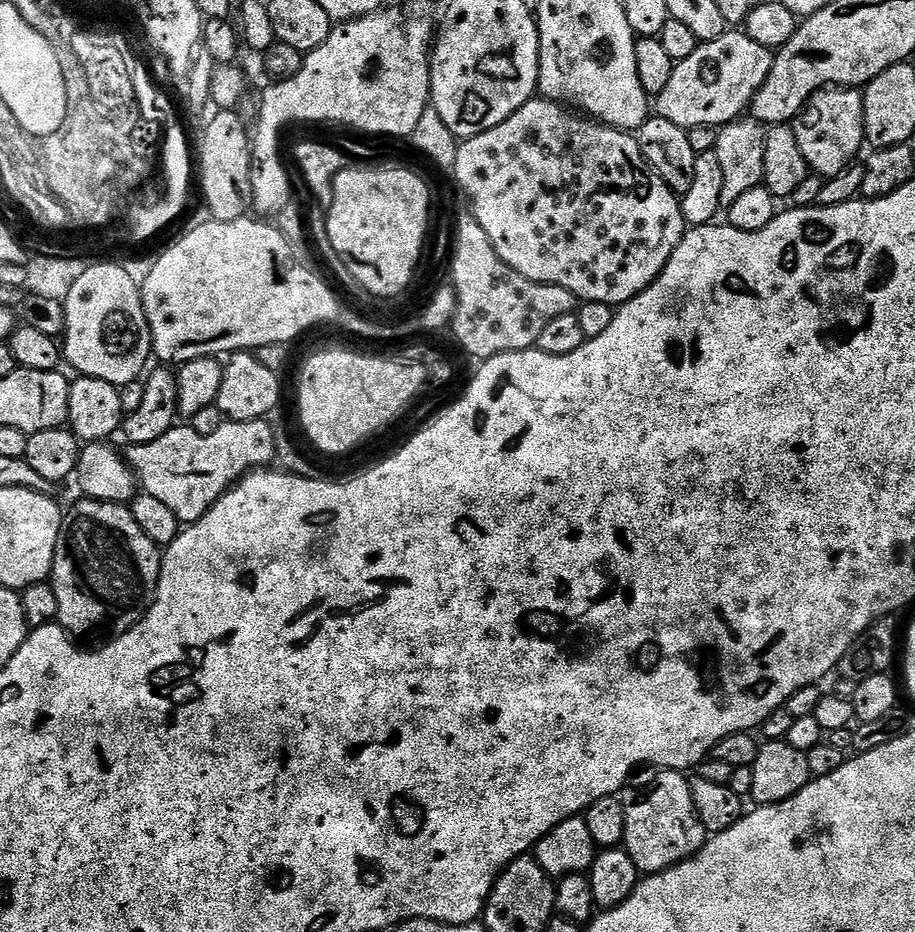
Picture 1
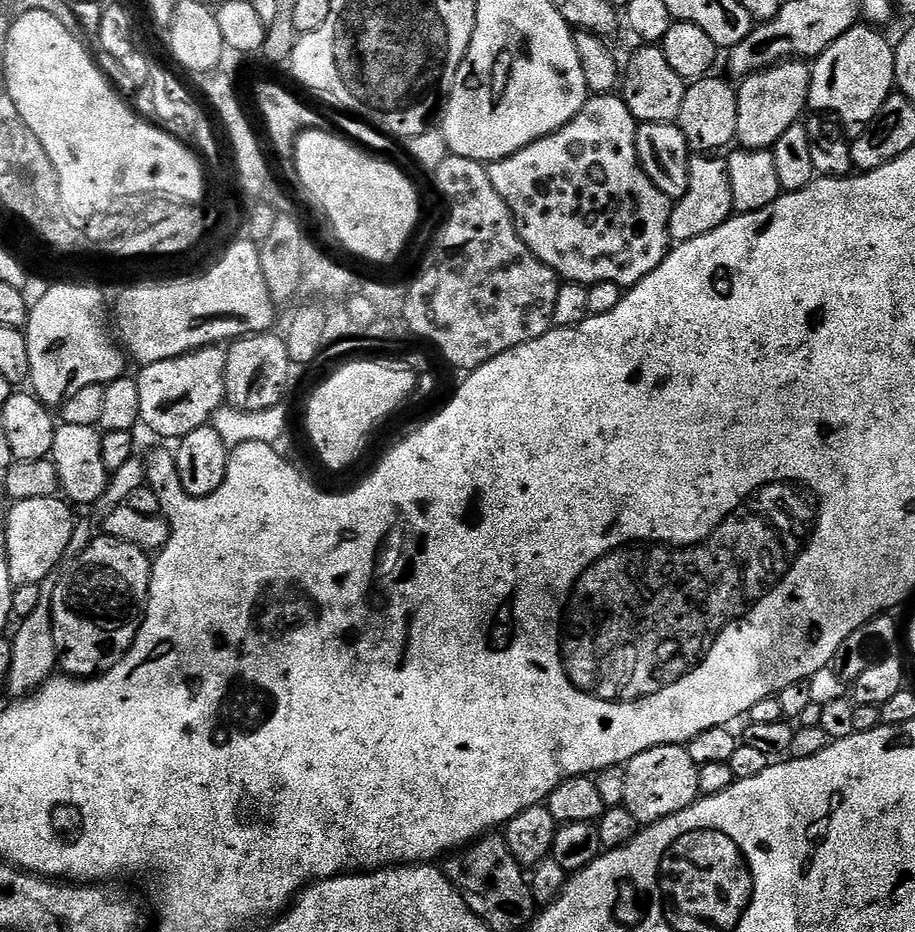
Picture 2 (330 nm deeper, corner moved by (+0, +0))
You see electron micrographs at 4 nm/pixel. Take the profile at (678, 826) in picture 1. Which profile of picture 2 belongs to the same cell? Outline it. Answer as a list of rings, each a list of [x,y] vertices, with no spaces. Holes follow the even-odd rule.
[[[666,744],[662,748],[646,750],[623,765],[622,771],[626,782],[622,807],[640,826],[657,824],[662,818],[670,818],[670,814],[686,810],[700,796],[698,766],[690,762],[690,754],[684,746]]]

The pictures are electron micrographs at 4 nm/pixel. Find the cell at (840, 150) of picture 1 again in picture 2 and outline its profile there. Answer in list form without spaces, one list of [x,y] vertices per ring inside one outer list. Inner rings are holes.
[[[857,23],[821,56],[815,57],[810,68],[812,77],[808,83],[808,108],[813,113],[835,118],[852,138],[863,134],[878,110],[882,110],[882,102],[886,102],[886,98],[894,92],[896,49],[891,43],[888,45],[887,38],[880,32],[883,31],[867,23]]]

